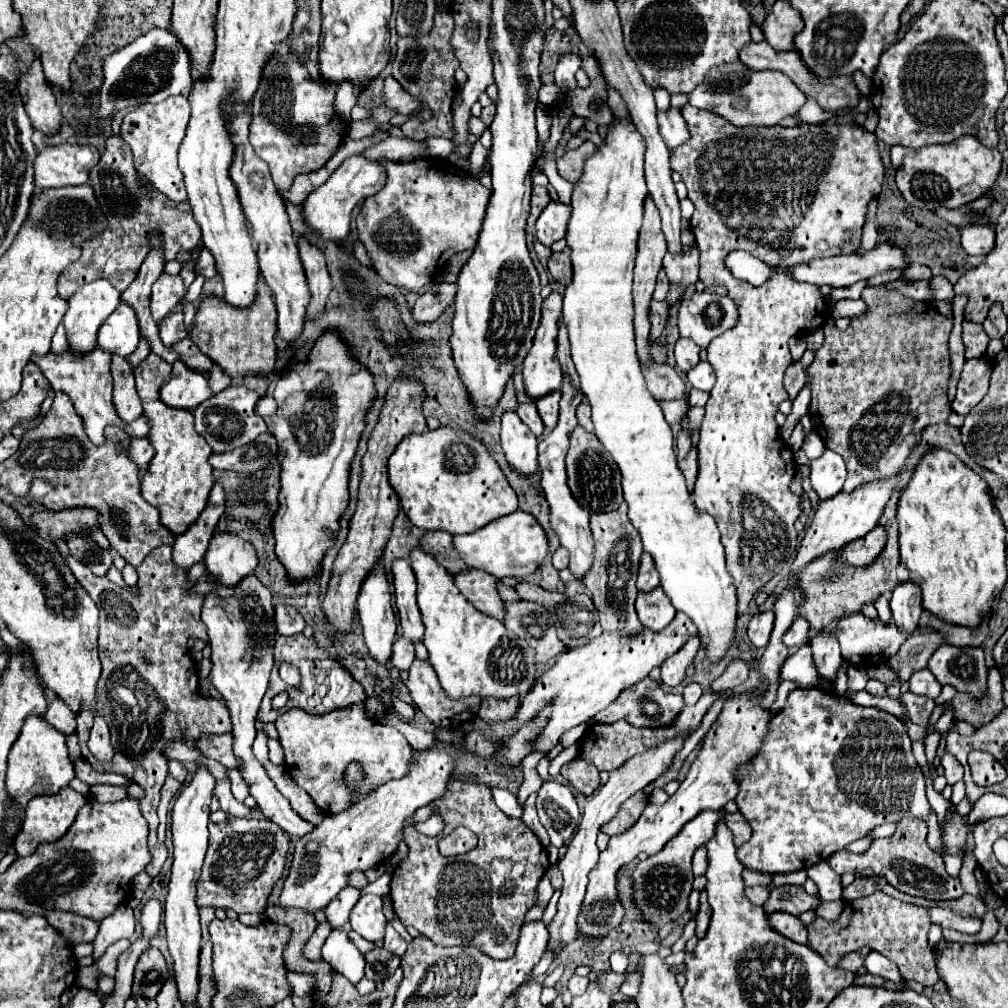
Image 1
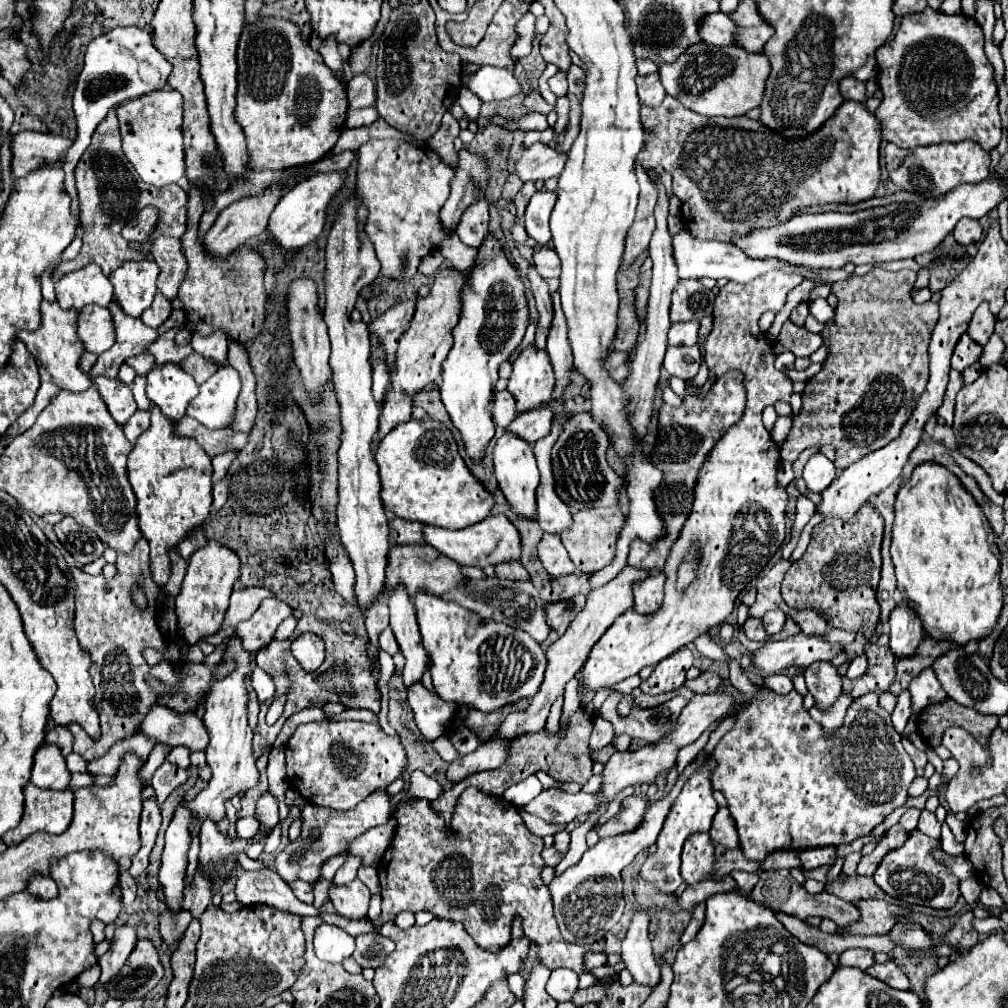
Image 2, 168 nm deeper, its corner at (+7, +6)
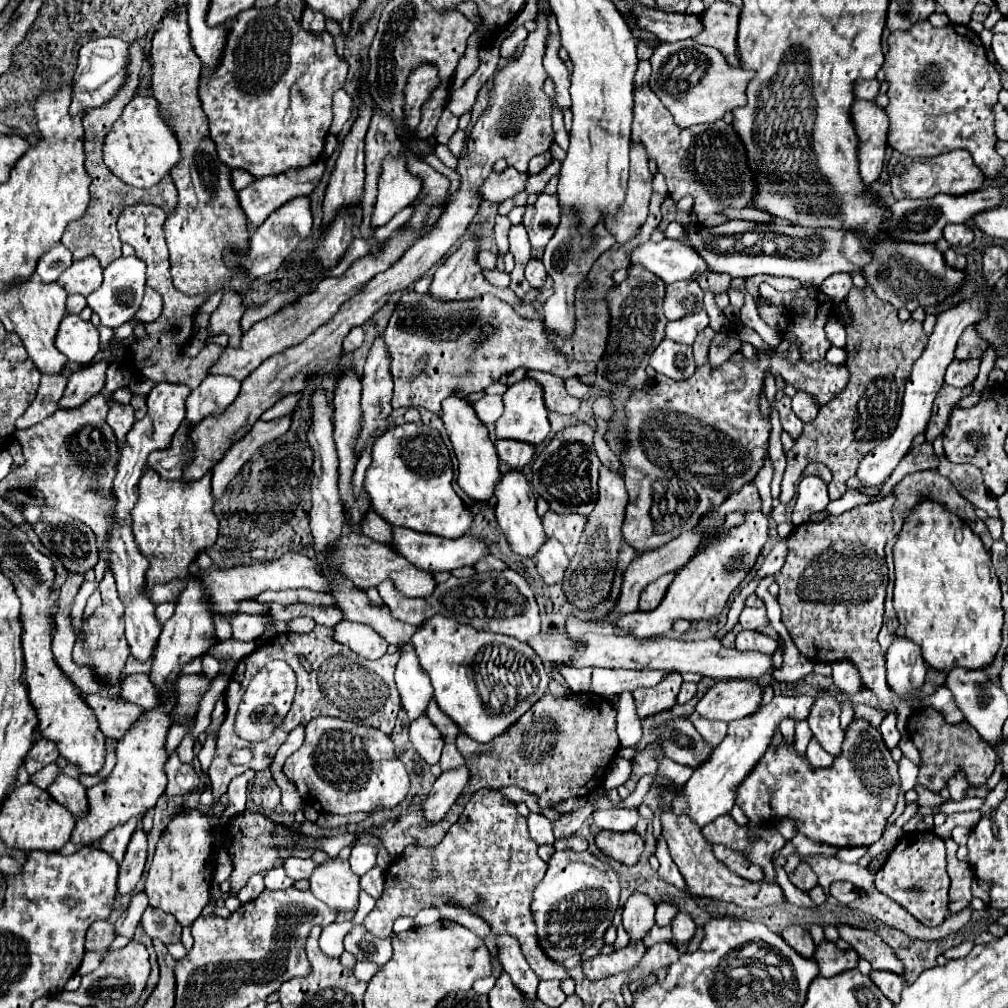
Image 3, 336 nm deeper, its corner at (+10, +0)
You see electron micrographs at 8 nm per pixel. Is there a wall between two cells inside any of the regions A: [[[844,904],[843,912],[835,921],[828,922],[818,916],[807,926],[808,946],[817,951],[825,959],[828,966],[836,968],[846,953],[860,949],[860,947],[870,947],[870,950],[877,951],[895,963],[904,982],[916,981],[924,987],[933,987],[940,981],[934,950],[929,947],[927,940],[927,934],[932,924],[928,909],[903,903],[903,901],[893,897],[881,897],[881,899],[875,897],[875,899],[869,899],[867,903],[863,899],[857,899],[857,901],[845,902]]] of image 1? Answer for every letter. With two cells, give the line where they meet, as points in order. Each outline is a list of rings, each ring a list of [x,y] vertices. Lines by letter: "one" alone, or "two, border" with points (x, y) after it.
A: one

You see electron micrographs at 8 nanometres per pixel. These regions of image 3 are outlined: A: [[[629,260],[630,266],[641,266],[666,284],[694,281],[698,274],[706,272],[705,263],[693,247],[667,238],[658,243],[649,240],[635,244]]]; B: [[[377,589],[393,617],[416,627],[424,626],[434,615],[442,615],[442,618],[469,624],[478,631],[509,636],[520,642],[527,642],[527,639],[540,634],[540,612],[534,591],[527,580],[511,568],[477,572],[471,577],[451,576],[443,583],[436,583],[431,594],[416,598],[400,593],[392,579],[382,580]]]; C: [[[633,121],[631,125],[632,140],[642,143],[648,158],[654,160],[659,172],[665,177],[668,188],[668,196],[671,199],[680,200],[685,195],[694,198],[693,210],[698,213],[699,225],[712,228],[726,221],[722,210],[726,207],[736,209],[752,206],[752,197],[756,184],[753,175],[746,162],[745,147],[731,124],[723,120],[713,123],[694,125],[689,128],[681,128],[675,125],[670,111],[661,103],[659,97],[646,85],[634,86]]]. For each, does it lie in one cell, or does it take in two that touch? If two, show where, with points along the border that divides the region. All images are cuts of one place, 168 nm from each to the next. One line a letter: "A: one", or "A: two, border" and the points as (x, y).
A: one
B: one
C: one

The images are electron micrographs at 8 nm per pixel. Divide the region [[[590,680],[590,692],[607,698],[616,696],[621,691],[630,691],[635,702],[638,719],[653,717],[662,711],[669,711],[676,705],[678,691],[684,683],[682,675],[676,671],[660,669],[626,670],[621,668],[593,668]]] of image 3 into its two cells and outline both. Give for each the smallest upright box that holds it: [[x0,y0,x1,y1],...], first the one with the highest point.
[[590,668,668,698],[631,671,684,719]]

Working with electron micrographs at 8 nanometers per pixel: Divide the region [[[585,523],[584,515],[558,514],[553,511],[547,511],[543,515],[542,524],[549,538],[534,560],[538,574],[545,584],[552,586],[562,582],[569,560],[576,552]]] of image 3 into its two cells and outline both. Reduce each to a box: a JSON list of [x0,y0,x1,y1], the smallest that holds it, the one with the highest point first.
[[542,511,585,558],[534,537,570,586]]

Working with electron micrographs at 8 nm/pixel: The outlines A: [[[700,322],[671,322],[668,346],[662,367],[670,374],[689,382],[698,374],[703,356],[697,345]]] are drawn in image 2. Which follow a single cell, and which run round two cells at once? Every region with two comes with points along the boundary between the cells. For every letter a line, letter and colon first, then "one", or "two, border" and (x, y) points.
A: two, border (696, 345), (679, 344), (668, 346)

